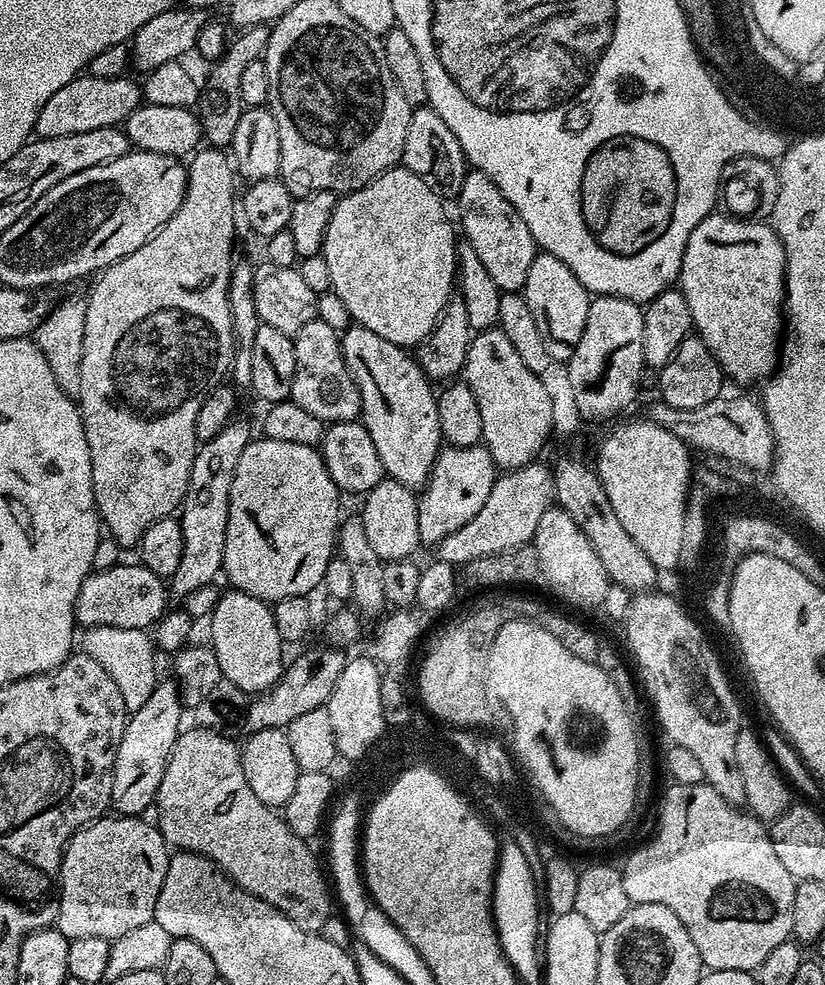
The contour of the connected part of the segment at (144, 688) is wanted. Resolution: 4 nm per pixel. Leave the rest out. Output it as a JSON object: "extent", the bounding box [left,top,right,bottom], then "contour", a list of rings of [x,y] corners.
{"extent":[83,625,158,713],"contour":[[[106,625],[89,627],[84,634],[83,651],[90,658],[94,658],[94,662],[98,662],[98,666],[102,666],[102,670],[106,670],[110,678],[114,678],[114,683],[122,693],[122,702],[126,702],[129,713],[137,712],[142,706],[146,706],[146,700],[150,698],[150,694],[154,694],[158,683],[158,649],[153,637],[142,629],[118,629]]]}

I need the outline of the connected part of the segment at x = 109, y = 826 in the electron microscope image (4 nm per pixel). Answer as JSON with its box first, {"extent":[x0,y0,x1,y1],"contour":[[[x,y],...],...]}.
{"extent":[56,814,170,942],"contour":[[[115,814],[105,815],[103,818],[97,818],[87,826],[80,829],[71,840],[68,841],[68,847],[64,849],[64,860],[60,863],[60,874],[58,877],[58,914],[56,915],[56,927],[68,940],[77,940],[78,938],[102,938],[103,940],[113,942],[120,936],[130,934],[132,930],[153,923],[156,918],[156,903],[158,894],[162,890],[162,882],[166,882],[166,870],[170,859],[169,845],[164,842],[164,833],[155,823],[138,816],[117,816]]]}

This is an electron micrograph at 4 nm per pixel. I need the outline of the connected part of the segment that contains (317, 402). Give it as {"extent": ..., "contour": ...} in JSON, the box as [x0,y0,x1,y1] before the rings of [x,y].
{"extent":[291,318,361,425],"contour":[[[319,318],[302,326],[294,333],[294,382],[291,399],[302,410],[314,414],[314,418],[323,420],[325,425],[350,423],[361,415],[360,391],[344,361],[344,352],[340,348],[342,336]]]}

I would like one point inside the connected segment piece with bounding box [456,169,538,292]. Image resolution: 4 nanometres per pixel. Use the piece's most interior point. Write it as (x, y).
(493, 228)

